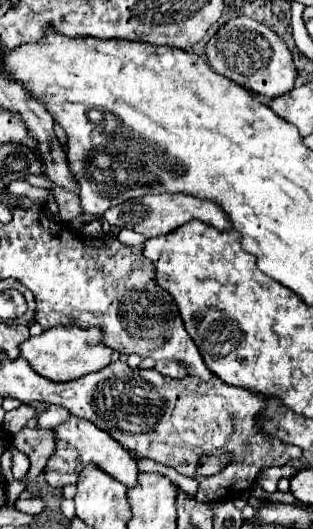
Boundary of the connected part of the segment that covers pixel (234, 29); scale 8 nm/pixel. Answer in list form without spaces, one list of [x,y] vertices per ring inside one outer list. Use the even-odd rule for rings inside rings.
[[[235,17],[225,23],[207,43],[207,57],[215,73],[225,75],[243,89],[261,97],[281,97],[295,87],[297,69],[283,39],[267,25],[249,17]]]

